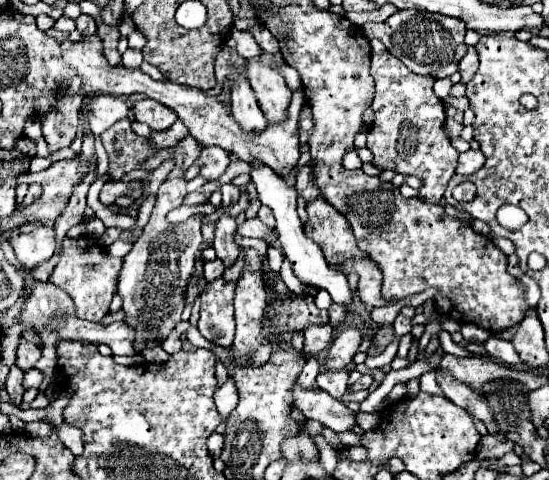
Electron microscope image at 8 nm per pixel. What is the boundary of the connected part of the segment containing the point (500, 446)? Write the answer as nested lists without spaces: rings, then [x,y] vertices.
[[[483,435],[479,441],[479,449],[477,455],[479,457],[503,457],[505,453],[513,451],[513,443],[511,441],[499,441],[495,435]]]

